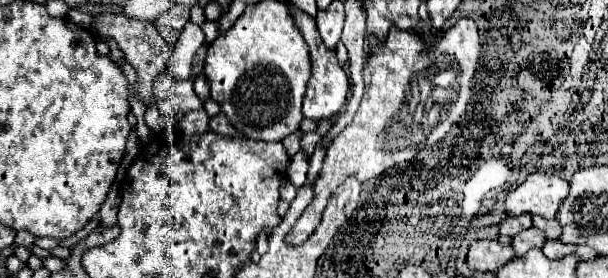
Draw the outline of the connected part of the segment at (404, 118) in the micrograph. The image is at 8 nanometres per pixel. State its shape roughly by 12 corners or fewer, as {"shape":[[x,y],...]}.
{"shape":[[469,18],[429,42],[393,26],[287,244],[329,196],[411,162],[471,100]]}

